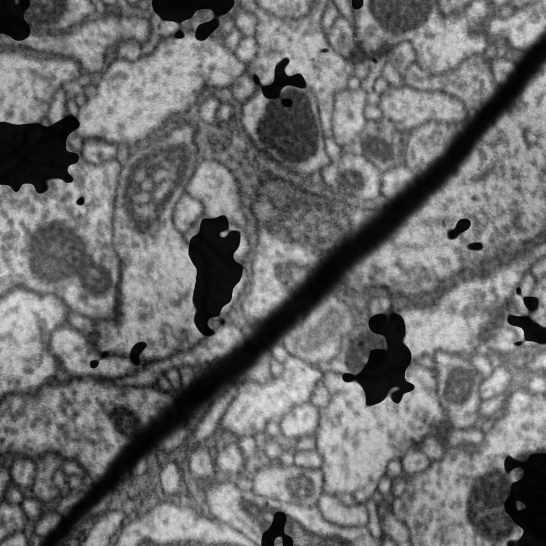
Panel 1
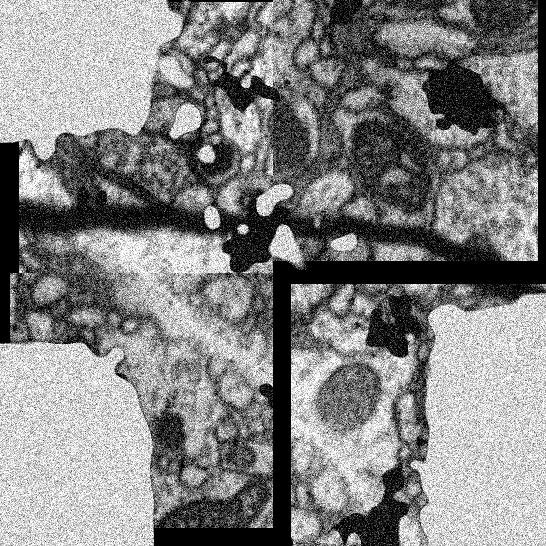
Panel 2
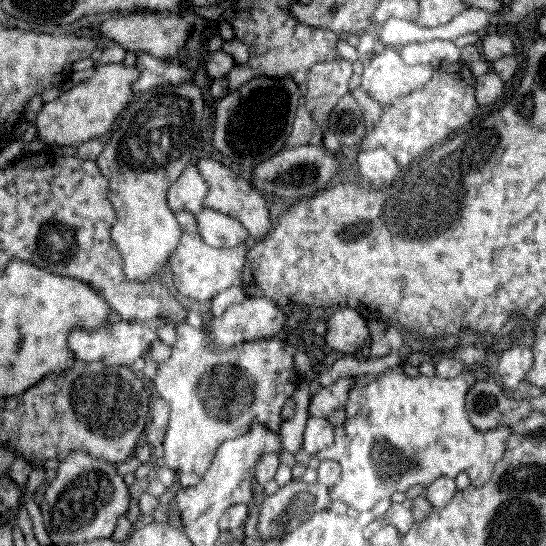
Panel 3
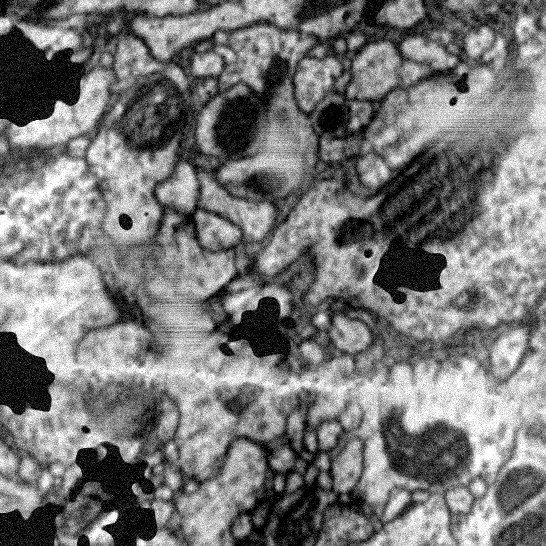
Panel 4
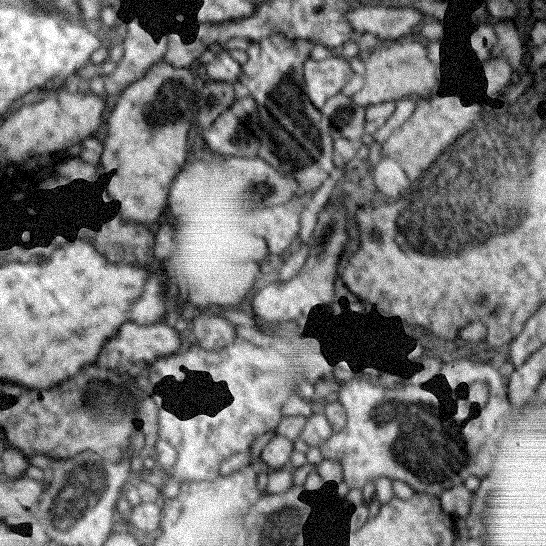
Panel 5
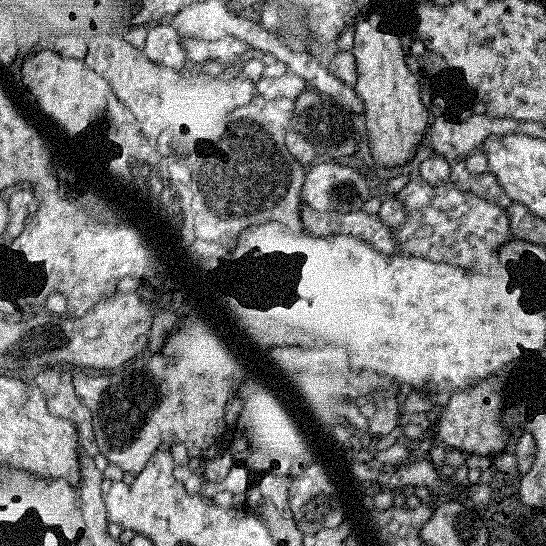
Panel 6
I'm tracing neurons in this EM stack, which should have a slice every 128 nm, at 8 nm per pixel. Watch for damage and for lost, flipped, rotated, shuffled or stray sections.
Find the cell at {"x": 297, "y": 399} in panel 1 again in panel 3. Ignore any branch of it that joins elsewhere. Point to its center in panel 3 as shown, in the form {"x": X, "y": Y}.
{"x": 227, "y": 482}

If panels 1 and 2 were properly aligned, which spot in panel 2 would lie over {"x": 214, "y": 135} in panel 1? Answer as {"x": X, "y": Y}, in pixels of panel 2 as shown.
{"x": 341, "y": 137}

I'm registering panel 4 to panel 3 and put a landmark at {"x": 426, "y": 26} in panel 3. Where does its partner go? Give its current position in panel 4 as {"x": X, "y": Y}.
{"x": 414, "y": 24}

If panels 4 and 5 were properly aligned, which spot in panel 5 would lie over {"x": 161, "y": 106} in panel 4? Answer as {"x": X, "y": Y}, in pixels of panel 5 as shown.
{"x": 173, "y": 108}

